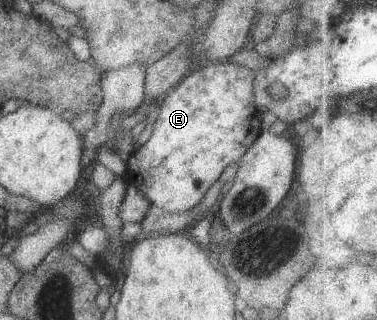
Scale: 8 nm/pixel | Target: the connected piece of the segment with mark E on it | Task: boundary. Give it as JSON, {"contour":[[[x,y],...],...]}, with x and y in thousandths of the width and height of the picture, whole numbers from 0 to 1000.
{"contour":[[[599,191],[554,194],[496,228],[493,238],[456,275],[456,288],[440,294],[440,303],[430,309],[419,331],[416,350],[408,356],[416,375],[408,381],[403,425],[398,425],[385,450],[371,456],[369,469],[353,469],[353,475],[345,478],[340,503],[334,503],[334,541],[326,553],[337,575],[353,569],[355,581],[393,619],[393,631],[398,631],[401,641],[446,666],[488,666],[504,659],[504,650],[525,644],[546,616],[546,600],[578,569],[599,525],[637,500],[637,494],[658,475],[658,463],[666,463],[668,450],[676,450],[679,438],[687,434],[695,413],[695,388],[692,359],[687,359],[679,338],[674,338],[674,300],[668,300],[668,294],[674,294],[674,238],[674,222]]]}

